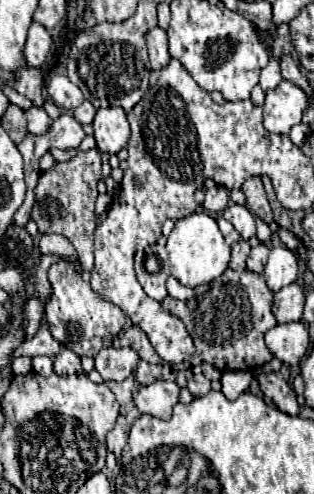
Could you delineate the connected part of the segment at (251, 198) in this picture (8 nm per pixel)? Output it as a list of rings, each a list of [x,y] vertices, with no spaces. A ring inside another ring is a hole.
[[[251,177],[251,179],[247,179],[247,181],[243,183],[241,191],[243,191],[245,197],[247,197],[249,209],[251,209],[257,217],[261,217],[261,219],[265,219],[267,223],[271,223],[271,221],[273,221],[273,213],[271,213],[269,201],[267,201],[267,197],[265,197],[261,177]]]

